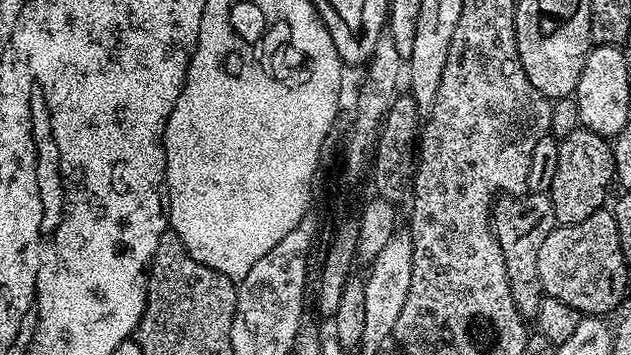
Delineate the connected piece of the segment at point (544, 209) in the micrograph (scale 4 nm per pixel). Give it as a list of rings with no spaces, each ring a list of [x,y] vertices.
[[[528,192],[523,196],[505,195],[493,203],[492,231],[496,233],[502,258],[506,262],[506,276],[514,306],[525,318],[535,317],[540,300],[545,297],[544,287],[538,278],[538,250],[542,250],[542,242],[550,238],[557,226],[551,195],[542,192]]]

